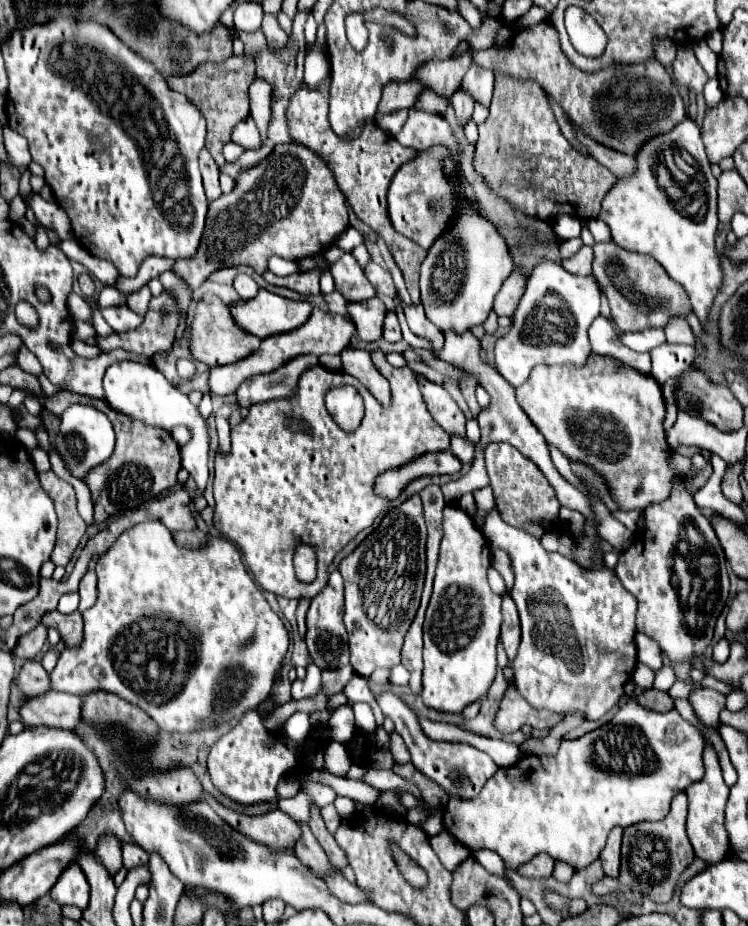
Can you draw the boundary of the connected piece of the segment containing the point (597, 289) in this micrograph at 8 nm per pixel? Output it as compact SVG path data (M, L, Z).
M543 258L535 266L535 270L527 282L527 290L513 314L513 324L511 324L509 332L495 342L497 372L513 388L517 388L529 378L529 372L537 364L571 364L571 366L587 364L587 360L591 356L591 342L589 342L587 330L593 324L593 320L599 316L599 310L601 310L601 284L595 276L591 276L591 274L575 276L575 274L567 272L559 262Z

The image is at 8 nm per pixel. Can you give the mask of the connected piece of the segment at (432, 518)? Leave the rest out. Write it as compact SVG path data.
M431 484L427 488L423 488L419 492L421 502L423 502L423 510L425 510L425 524L427 524L427 574L425 574L425 588L423 588L423 600L421 602L429 602L431 596L431 586L433 586L433 578L435 578L435 566L437 566L437 558L439 558L439 544L443 538L443 530L441 530L441 516L443 516L443 494L441 488Z

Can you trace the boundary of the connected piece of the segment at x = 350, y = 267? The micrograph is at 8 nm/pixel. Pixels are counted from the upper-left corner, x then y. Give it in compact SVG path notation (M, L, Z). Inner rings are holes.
M349 252L341 260L331 264L329 272L331 272L333 280L335 280L335 288L347 300L359 302L359 300L369 300L369 298L375 296L375 288L365 278L363 268L357 264L357 260Z

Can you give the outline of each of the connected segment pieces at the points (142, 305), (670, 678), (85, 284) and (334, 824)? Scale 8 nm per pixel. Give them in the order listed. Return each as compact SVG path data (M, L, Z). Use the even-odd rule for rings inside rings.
M141 288L137 294L131 294L127 298L127 306L133 308L133 312L137 312L139 316L143 316L147 312L149 300L151 300L151 290L149 288Z
M663 666L661 670L655 670L655 682L653 686L657 690L669 690L669 686L675 682L675 674L673 674L673 668L671 666Z
M81 274L79 276L79 286L81 286L81 292L85 298L91 298L95 294L95 282L89 274Z
M325 806L323 810L321 810L323 814L323 820L325 820L325 824L327 824L327 830L333 834L337 828L339 828L339 824L341 824L341 818L339 818L339 814L337 814L337 810L335 810L335 806Z

